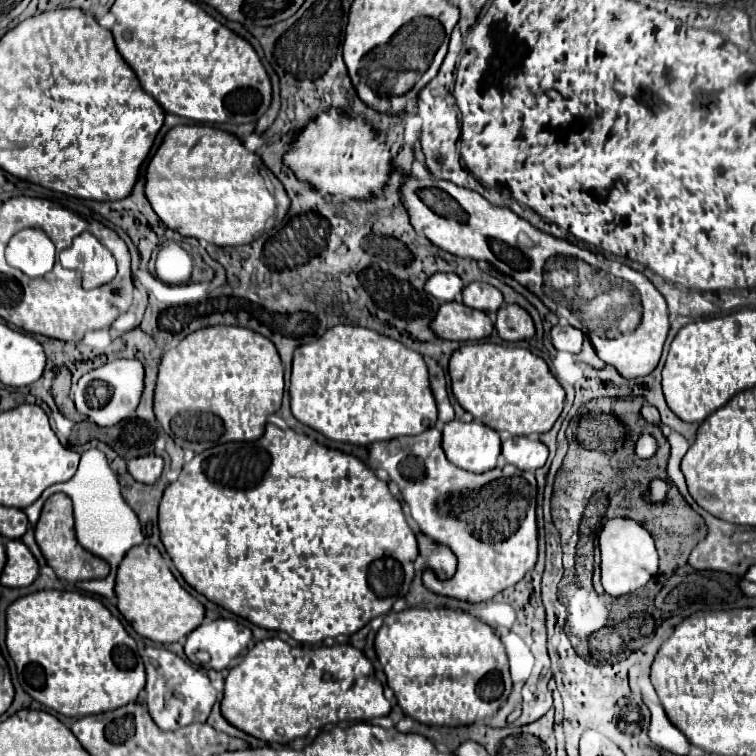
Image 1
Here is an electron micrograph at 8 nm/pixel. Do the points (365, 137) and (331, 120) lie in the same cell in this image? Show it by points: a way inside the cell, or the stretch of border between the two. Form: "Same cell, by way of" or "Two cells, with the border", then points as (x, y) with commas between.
Same cell, by way of (344, 135)

